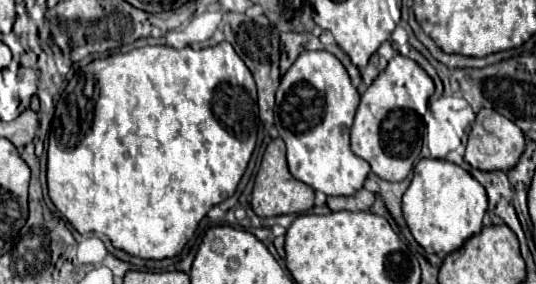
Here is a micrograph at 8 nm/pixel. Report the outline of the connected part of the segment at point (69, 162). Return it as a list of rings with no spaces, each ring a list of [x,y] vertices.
[[[227,41],[199,51],[159,45],[95,59],[75,71],[55,105],[47,159],[49,197],[83,235],[105,235],[117,249],[141,259],[175,257],[207,211],[235,193],[255,149],[255,99],[253,75]]]

